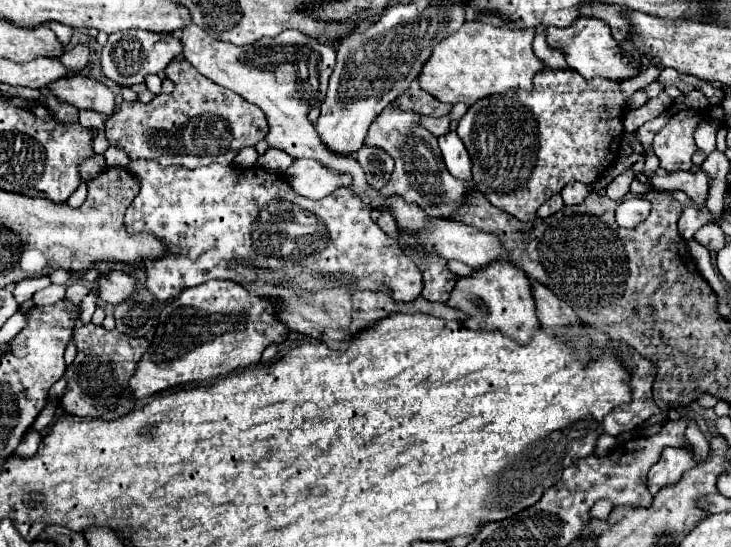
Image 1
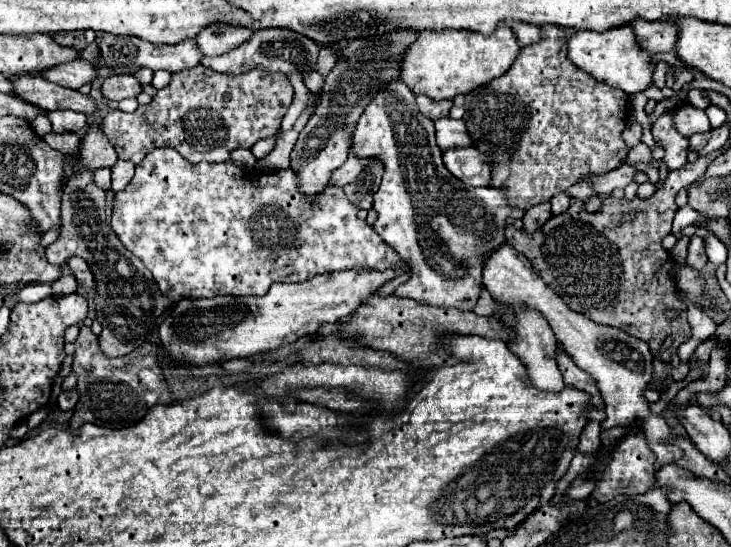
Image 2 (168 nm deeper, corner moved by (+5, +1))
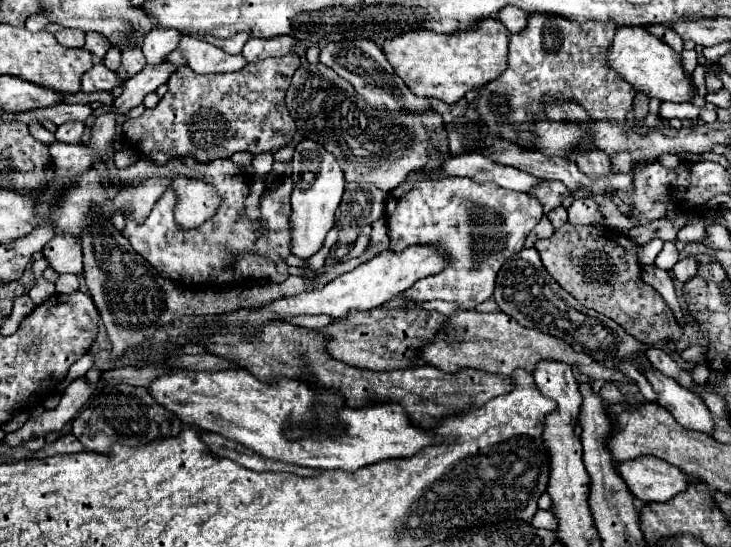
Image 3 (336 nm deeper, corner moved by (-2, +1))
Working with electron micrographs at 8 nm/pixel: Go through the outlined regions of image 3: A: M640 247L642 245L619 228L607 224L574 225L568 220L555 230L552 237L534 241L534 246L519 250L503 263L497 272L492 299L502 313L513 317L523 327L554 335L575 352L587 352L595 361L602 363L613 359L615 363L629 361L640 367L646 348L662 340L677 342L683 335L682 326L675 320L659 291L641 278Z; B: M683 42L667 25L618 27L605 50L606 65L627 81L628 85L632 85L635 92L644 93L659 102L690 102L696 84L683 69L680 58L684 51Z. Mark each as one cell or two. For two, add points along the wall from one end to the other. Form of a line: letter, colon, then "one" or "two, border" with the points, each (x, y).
A: two, border (534, 246), (542, 265), (562, 288), (587, 308), (615, 320), (645, 348)
B: two, border (646, 26), (650, 32), (666, 42), (680, 55)

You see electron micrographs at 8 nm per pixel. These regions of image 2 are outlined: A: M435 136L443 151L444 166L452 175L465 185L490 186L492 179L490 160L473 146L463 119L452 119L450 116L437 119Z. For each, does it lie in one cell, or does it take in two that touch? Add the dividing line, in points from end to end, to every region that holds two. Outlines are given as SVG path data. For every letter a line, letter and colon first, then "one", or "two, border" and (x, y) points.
A: two, border (472, 146), (450, 148), (443, 152)

